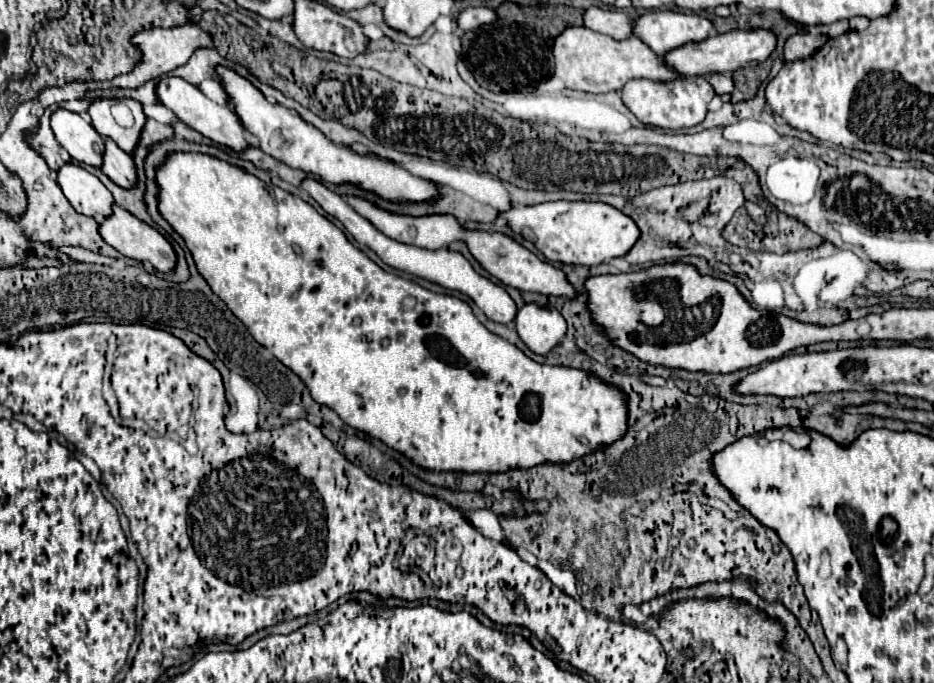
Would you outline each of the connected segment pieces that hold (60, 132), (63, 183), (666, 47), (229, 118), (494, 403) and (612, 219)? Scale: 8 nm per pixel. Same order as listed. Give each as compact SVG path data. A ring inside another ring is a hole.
M58 108L52 114L50 126L60 146L78 162L100 168L104 154L104 138L94 130L88 118Z
M66 164L58 170L58 184L76 212L92 218L108 218L112 214L114 196L90 172L78 164Z
M672 10L646 12L634 22L634 34L658 54L666 54L690 42L702 42L712 32L714 26L704 16Z
M170 76L170 78L162 78L160 84L156 86L156 94L160 98L160 102L172 110L184 124L188 124L190 128L198 130L200 134L204 134L206 138L210 138L212 142L220 144L220 146L226 146L230 150L236 150L236 152L242 152L246 150L250 144L246 142L244 138L244 126L240 124L240 118L236 116L236 112L232 112L230 108L226 106L220 106L216 102L212 102L210 98L206 98L196 86L192 86L190 82L182 80L182 78L176 78L176 76Z
M172 154L162 168L158 170L158 186L160 186L160 204L158 210L162 216L172 224L172 228L186 240L186 246L190 248L198 272L206 278L212 292L220 296L226 306L232 310L232 314L244 322L248 332L254 336L254 340L266 350L270 350L286 368L290 368L296 376L302 378L306 388L310 390L312 398L318 404L324 404L332 408L348 426L362 430L370 434L372 438L382 440L386 446L402 452L408 456L414 464L428 468L428 470L452 470L452 472L504 472L510 468L532 468L542 462L570 462L574 458L580 458L594 448L600 448L602 444L612 444L614 440L622 438L626 432L626 396L604 382L600 382L594 376L588 376L584 370L576 368L564 368L564 366L548 366L548 364L536 364L532 358L528 358L522 350L518 350L514 344L502 340L500 336L488 332L478 318L472 314L472 308L462 302L460 298L436 294L430 292L416 282L404 280L400 276L384 272L376 262L372 262L364 252L354 248L344 232L336 228L330 220L320 216L308 202L300 200L298 196L292 196L284 192L282 188L270 188L256 176L244 172L242 168L236 168L232 164L226 164L218 158L206 156L206 154ZM406 298L414 298L414 308L402 306ZM588 378L588 386L582 388L582 380Z
M542 202L534 206L512 204L510 210L500 212L500 218L512 228L514 234L520 234L532 242L548 260L564 264L586 264L596 266L604 260L624 256L640 232L632 218L602 202Z

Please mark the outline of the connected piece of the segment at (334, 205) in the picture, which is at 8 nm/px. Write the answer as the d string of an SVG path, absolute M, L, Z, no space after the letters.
M308 178L308 180L302 182L302 188L304 188L330 216L338 218L338 220L344 224L344 228L354 236L356 242L366 244L370 250L374 250L376 256L378 256L384 264L388 264L388 266L392 266L392 268L396 268L396 270L414 274L414 276L418 276L418 278L430 280L430 282L434 282L434 284L440 284L440 286L444 286L444 288L448 288L448 290L458 290L458 292L466 294L466 296L472 298L474 304L476 304L490 320L494 320L494 322L508 324L508 322L514 320L514 316L516 316L516 304L514 304L514 300L508 296L508 292L506 292L502 286L498 286L498 284L490 282L488 278L480 276L480 274L472 268L472 264L470 264L460 252L452 252L452 250L448 250L448 248L426 250L426 248L418 248L418 246L412 246L412 244L396 242L396 240L388 238L386 234L382 234L378 228L374 228L366 218L362 218L356 210L352 210L350 204L346 204L338 194L334 194L332 190L328 190L322 182Z

